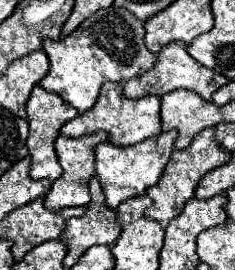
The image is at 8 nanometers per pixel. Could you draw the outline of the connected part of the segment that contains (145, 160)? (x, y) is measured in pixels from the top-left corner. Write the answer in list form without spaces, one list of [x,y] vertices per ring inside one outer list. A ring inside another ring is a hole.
[[[169,131],[169,133],[157,135],[155,139],[151,137],[151,139],[145,139],[137,145],[129,145],[129,147],[117,147],[111,141],[99,143],[95,147],[95,171],[97,171],[97,179],[103,187],[107,207],[115,209],[121,201],[135,197],[135,195],[143,195],[149,187],[159,183],[165,163],[171,159],[175,139],[177,139],[177,131]]]

